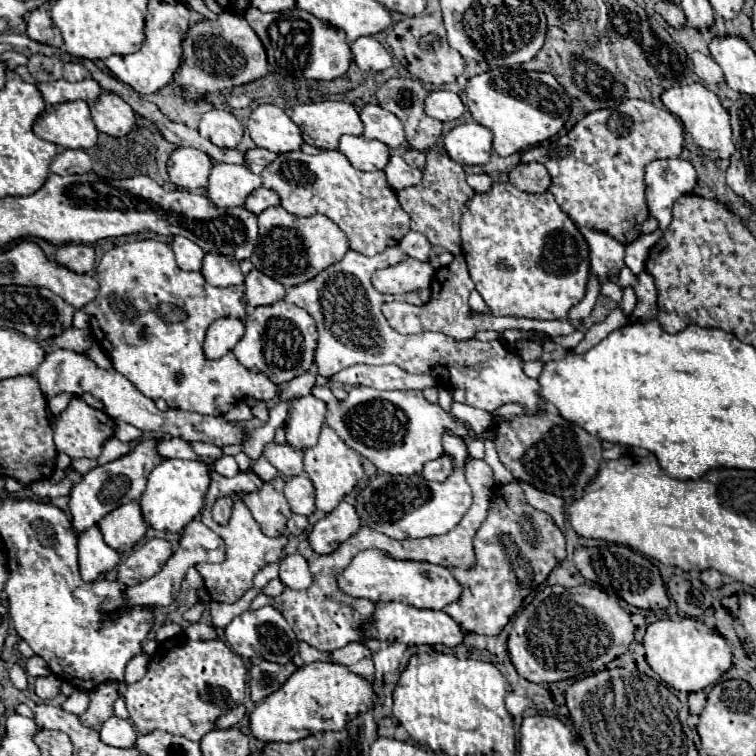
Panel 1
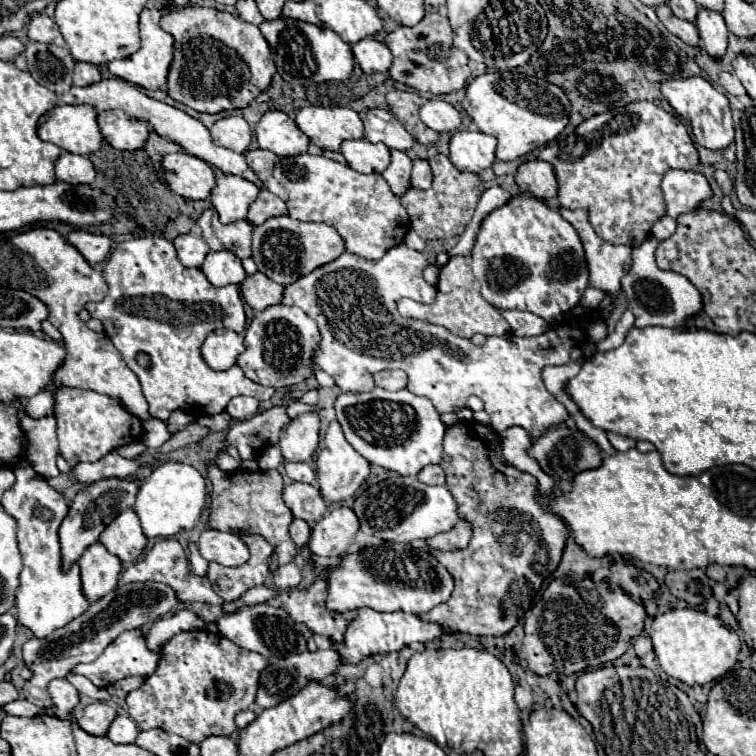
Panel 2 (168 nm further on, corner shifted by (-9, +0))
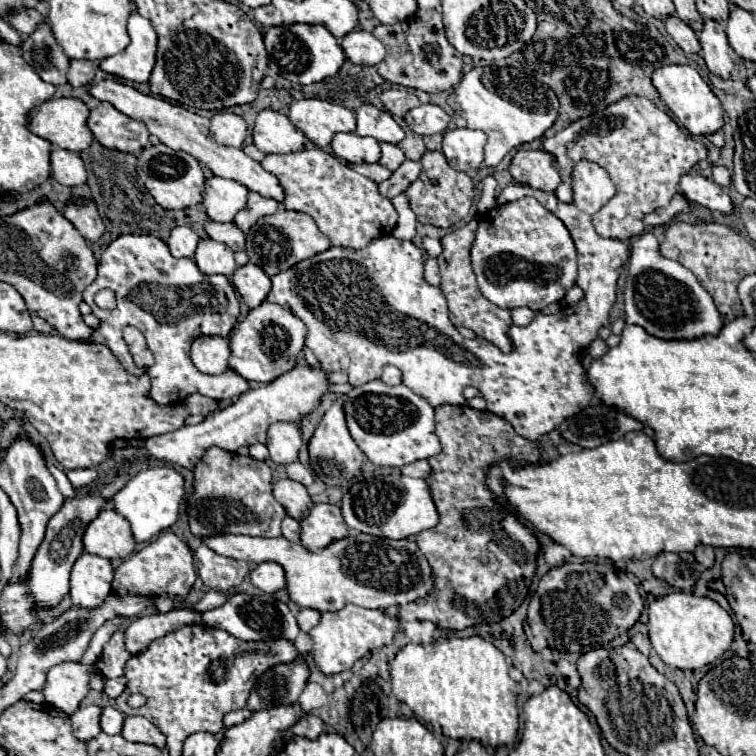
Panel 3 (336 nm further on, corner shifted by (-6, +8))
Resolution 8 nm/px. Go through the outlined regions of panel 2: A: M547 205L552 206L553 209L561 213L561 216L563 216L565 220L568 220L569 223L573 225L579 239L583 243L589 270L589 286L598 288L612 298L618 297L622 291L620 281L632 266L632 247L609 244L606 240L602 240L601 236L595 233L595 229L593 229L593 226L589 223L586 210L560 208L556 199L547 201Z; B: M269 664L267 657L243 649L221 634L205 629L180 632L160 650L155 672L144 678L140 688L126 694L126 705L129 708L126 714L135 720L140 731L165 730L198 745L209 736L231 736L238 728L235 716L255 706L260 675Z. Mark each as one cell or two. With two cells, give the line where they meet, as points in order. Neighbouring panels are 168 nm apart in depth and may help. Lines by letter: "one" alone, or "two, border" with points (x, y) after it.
A: one
B: one

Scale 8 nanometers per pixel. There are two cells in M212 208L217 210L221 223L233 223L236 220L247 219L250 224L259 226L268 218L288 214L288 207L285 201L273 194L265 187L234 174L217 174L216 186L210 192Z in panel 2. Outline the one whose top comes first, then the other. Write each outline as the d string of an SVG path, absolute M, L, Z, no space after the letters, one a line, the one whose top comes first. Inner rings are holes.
M217 174L216 186L210 192L212 208L217 210L221 223L246 219L249 205L259 195L259 185L234 174Z
M262 186L255 201L249 205L246 219L249 220L250 224L259 226L268 218L283 214L288 214L288 207L285 205L285 201Z

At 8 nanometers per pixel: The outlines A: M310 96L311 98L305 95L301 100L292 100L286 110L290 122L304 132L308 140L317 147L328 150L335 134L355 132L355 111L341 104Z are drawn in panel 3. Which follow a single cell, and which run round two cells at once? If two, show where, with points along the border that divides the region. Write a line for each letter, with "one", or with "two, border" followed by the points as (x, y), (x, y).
A: one

